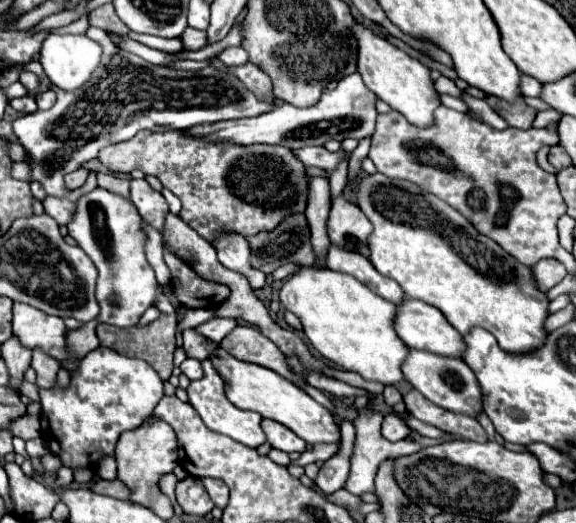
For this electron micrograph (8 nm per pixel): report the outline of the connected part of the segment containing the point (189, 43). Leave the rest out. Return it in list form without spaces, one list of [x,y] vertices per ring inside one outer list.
[[[187,27],[187,31],[183,31],[181,39],[183,39],[183,47],[187,51],[197,51],[197,49],[203,49],[207,45],[207,31]]]

